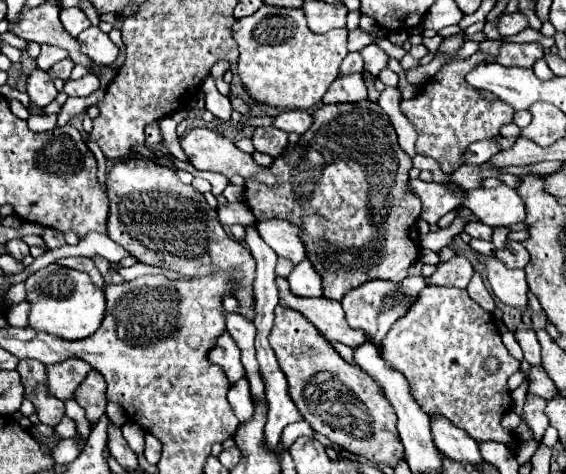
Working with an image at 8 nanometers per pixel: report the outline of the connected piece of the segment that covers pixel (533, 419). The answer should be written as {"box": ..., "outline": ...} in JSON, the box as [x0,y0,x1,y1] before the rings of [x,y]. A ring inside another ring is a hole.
{"box":[524,393,550,441],"outline":[[[526,393],[526,405],[524,405],[524,415],[526,415],[526,421],[530,425],[530,429],[534,431],[534,439],[540,441],[546,427],[550,425],[548,423],[548,417],[544,413],[544,407],[546,407],[546,399],[542,397],[536,397],[532,393]]]}

